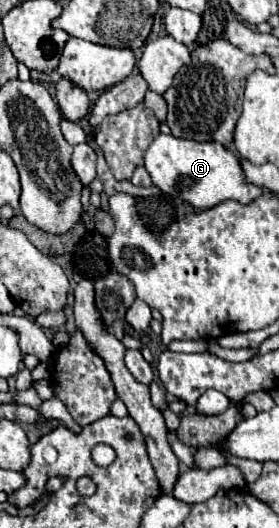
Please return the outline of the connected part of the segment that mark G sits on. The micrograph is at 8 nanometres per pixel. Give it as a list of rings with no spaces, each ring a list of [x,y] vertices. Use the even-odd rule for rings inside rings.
[[[161,133],[145,153],[145,169],[149,171],[151,181],[163,193],[181,197],[197,209],[209,209],[227,199],[251,203],[261,195],[261,189],[257,185],[245,183],[237,155],[219,143],[197,143],[191,139],[177,139],[173,135]]]

